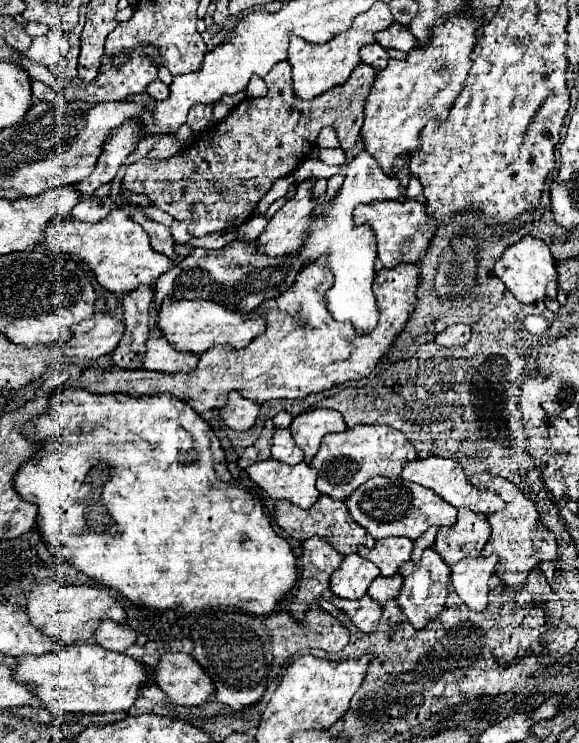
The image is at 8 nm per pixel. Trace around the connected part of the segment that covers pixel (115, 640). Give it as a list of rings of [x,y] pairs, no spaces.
[[[103,621],[95,631],[95,641],[101,647],[119,653],[129,649],[135,643],[135,637],[137,633],[129,625],[115,625],[113,621]]]

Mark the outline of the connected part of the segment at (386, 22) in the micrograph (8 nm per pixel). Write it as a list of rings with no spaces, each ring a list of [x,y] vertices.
[[[377,1],[369,11],[357,15],[353,19],[353,25],[347,31],[337,33],[331,41],[327,41],[323,45],[307,43],[301,37],[291,37],[289,59],[287,61],[293,67],[293,89],[295,89],[295,95],[301,97],[301,99],[317,97],[319,93],[323,93],[323,91],[347,81],[347,77],[351,75],[355,65],[361,61],[359,59],[359,49],[365,43],[373,43],[375,41],[373,33],[387,29],[391,23],[393,23],[393,15],[391,15],[389,5],[383,3],[383,1]]]

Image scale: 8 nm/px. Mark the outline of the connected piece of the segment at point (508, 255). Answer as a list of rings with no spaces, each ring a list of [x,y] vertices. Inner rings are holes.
[[[523,237],[515,245],[511,245],[503,253],[503,257],[495,263],[495,273],[505,283],[505,287],[515,295],[515,299],[521,303],[537,303],[537,301],[547,301],[557,297],[557,291],[559,291],[557,265],[547,243],[537,237]]]

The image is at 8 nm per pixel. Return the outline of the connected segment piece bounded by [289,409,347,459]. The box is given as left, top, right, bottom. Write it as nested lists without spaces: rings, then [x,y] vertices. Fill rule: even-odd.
[[[311,409],[301,415],[297,415],[289,427],[293,433],[297,445],[303,449],[307,459],[313,459],[321,439],[327,433],[339,433],[345,431],[347,425],[339,411],[333,409]]]

